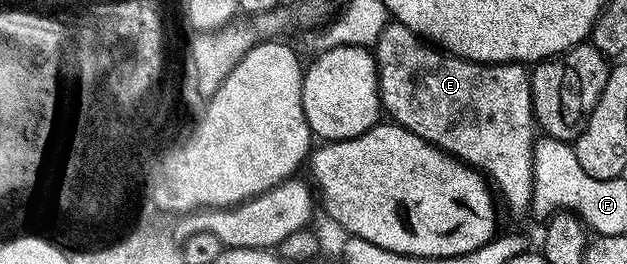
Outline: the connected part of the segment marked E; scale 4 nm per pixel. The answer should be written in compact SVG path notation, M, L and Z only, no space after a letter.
M397 22L386 25L372 51L378 63L378 92L382 96L385 115L441 152L477 168L492 185L501 203L503 200L514 212L526 212L533 198L533 152L536 141L531 73L521 63L480 64L476 60L466 60L439 50L417 32Z

